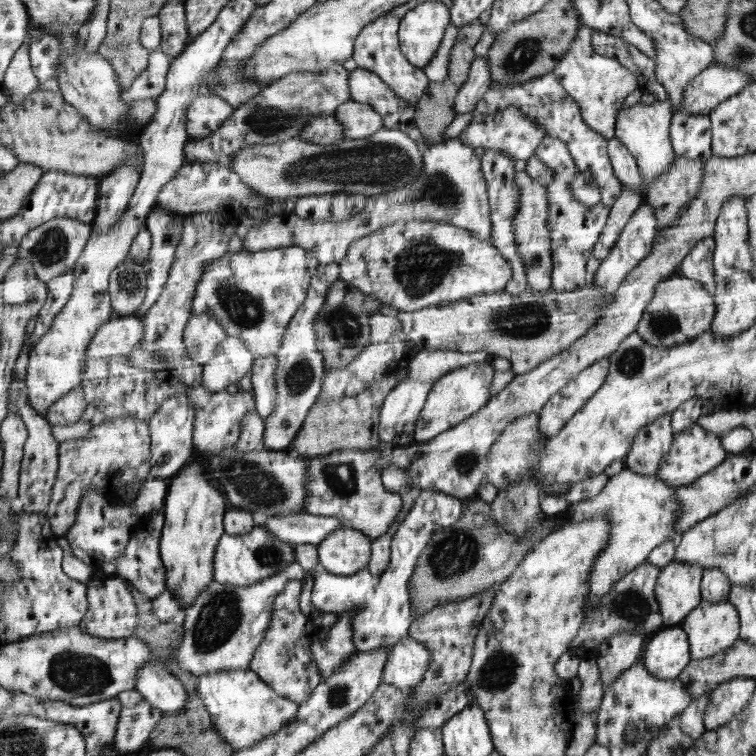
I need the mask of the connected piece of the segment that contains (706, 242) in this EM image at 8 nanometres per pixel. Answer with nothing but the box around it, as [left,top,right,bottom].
[678,237,717,294]

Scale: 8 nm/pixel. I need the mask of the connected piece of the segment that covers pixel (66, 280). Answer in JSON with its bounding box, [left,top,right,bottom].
[30,268,73,350]

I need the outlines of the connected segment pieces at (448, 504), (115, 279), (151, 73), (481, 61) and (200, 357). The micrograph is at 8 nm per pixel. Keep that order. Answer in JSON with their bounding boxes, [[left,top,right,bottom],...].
[[313,489,463,653],[109,258,148,316],[122,49,171,104],[454,55,491,116],[185,314,226,366]]

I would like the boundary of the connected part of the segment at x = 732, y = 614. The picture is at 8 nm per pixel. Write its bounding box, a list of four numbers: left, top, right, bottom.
[680,600,741,662]

